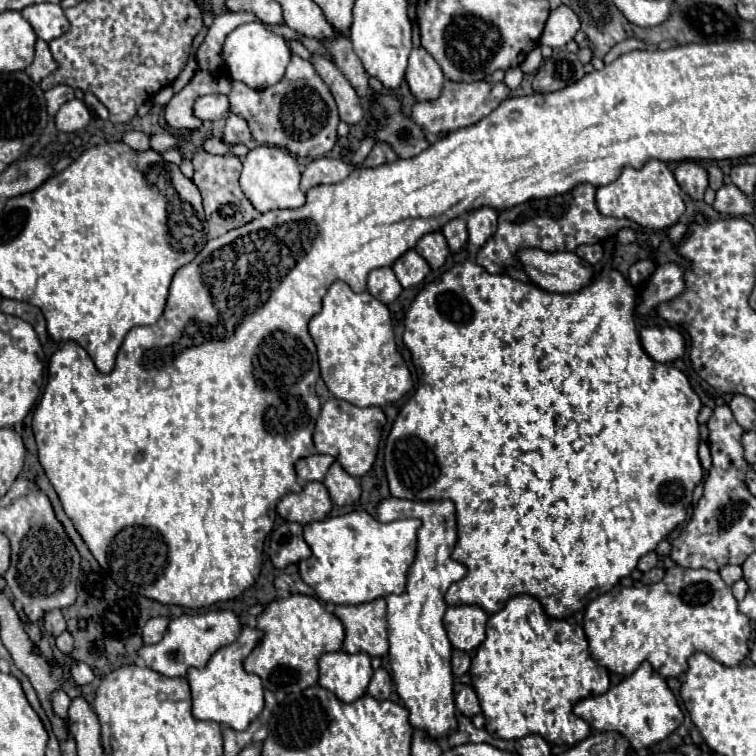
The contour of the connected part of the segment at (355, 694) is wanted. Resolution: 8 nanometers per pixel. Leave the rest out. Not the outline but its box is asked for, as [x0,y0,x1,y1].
[319,651,373,703]

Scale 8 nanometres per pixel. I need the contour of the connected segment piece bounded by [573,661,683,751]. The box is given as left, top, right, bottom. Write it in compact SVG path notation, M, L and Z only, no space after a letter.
M647 661L641 663L635 673L627 675L621 683L613 685L603 695L581 699L573 707L573 713L585 719L597 731L617 731L625 735L631 741L631 749L635 751L665 739L683 721L683 713L677 705L675 695L667 687L665 679Z

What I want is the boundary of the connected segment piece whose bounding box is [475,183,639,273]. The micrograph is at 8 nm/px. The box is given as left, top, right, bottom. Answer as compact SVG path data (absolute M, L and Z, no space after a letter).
M579 183L567 195L533 199L501 211L497 231L477 251L475 261L479 261L479 265L483 265L489 273L503 273L517 249L539 247L543 251L575 251L575 247L583 243L603 243L625 227L639 229L639 225L629 219L601 215L595 207L595 187L589 183Z

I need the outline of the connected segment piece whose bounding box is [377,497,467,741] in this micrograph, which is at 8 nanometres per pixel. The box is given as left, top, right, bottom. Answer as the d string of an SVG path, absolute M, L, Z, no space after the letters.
M389 497L379 503L379 521L383 519L405 519L417 517L421 519L421 529L417 531L417 553L415 561L407 571L407 589L401 595L387 595L387 623L389 625L389 661L393 669L393 681L397 687L397 695L403 699L409 709L409 723L413 729L423 731L429 739L437 741L455 733L455 697L453 697L453 671L451 671L451 643L447 639L447 631L443 627L443 615L447 609L445 593L451 583L465 577L467 567L451 559L451 551L457 541L457 525L455 525L455 505L447 499L443 501L407 501Z

